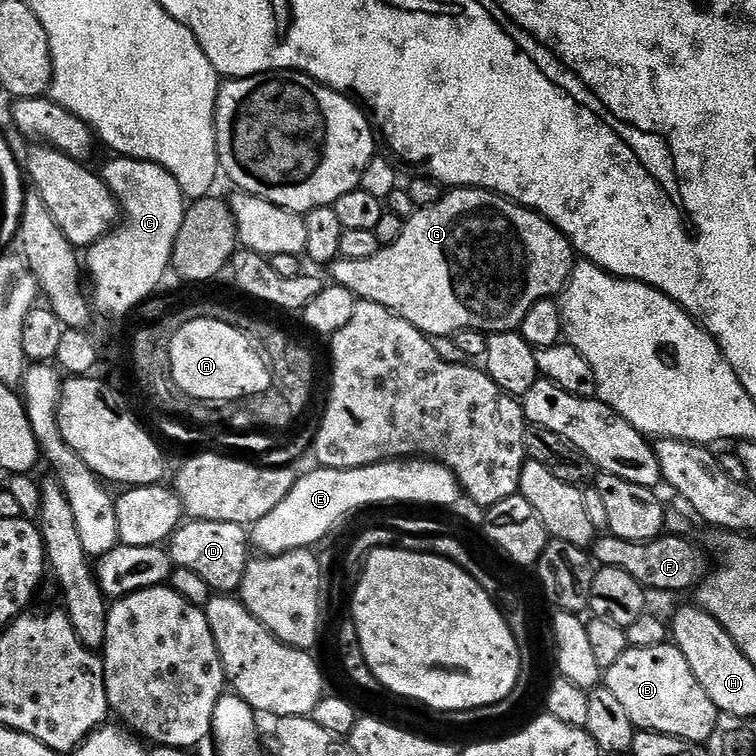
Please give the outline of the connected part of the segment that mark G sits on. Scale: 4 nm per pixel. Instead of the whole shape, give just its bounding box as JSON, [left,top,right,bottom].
[330,188,574,338]

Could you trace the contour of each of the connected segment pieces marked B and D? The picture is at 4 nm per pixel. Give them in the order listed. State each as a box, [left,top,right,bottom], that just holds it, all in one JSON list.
[[602,642,721,745],[170,519,250,594]]

